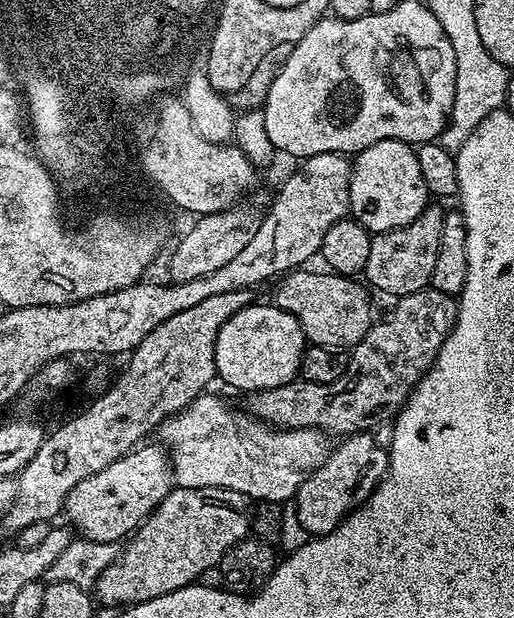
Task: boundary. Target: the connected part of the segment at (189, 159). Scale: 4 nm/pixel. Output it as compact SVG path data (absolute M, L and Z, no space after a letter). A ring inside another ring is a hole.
M169 101L159 111L167 125L167 146L165 152L154 152L154 160L148 160L148 170L152 178L161 182L156 188L161 195L169 198L176 206L189 210L192 216L217 214L233 209L236 202L247 190L256 186L257 167L235 144L220 145L204 140L192 127L191 118L183 101Z

